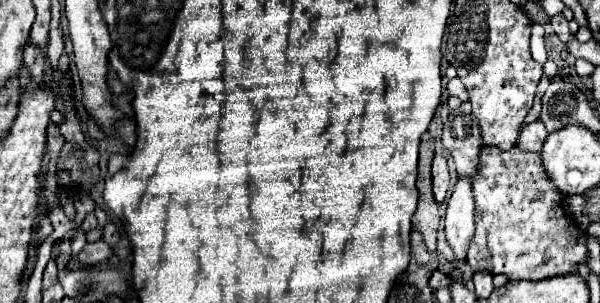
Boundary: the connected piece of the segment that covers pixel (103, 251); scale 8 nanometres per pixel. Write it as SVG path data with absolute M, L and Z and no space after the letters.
M98 240L98 242L94 242L94 244L86 244L84 250L78 254L78 260L80 260L84 266L94 266L94 264L98 264L98 262L108 260L110 256L112 256L110 246L108 246L106 242Z

